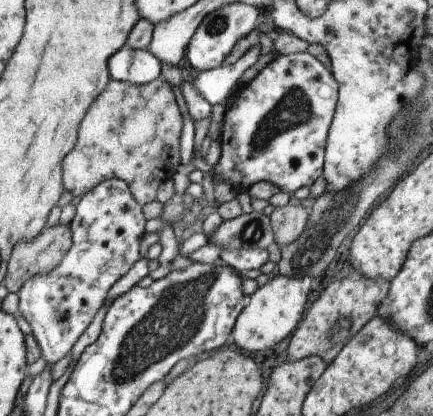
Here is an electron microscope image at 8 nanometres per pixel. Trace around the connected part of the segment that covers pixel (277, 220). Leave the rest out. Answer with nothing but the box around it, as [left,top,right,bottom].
[270,200,308,246]

